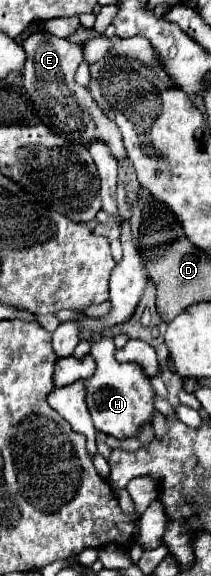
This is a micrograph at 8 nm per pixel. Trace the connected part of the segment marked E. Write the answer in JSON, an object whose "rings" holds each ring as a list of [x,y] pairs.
{"rings":[[[47,32],[31,34],[23,40],[23,48],[27,52],[27,62],[23,68],[23,86],[27,94],[31,96],[31,102],[35,106],[37,116],[45,122],[45,126],[51,128],[51,132],[61,134],[69,142],[87,144],[91,140],[103,140],[109,144],[111,154],[115,158],[125,156],[125,148],[121,142],[119,128],[103,108],[91,98],[91,92],[75,82],[77,66],[83,62],[83,52],[77,44],[71,44],[69,40],[55,38]]]}

